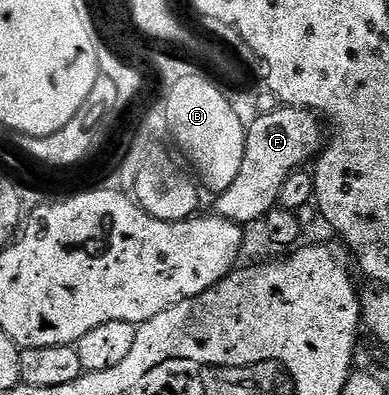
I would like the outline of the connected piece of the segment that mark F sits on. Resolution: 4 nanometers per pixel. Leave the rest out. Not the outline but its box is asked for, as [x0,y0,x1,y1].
[216,106,323,226]

